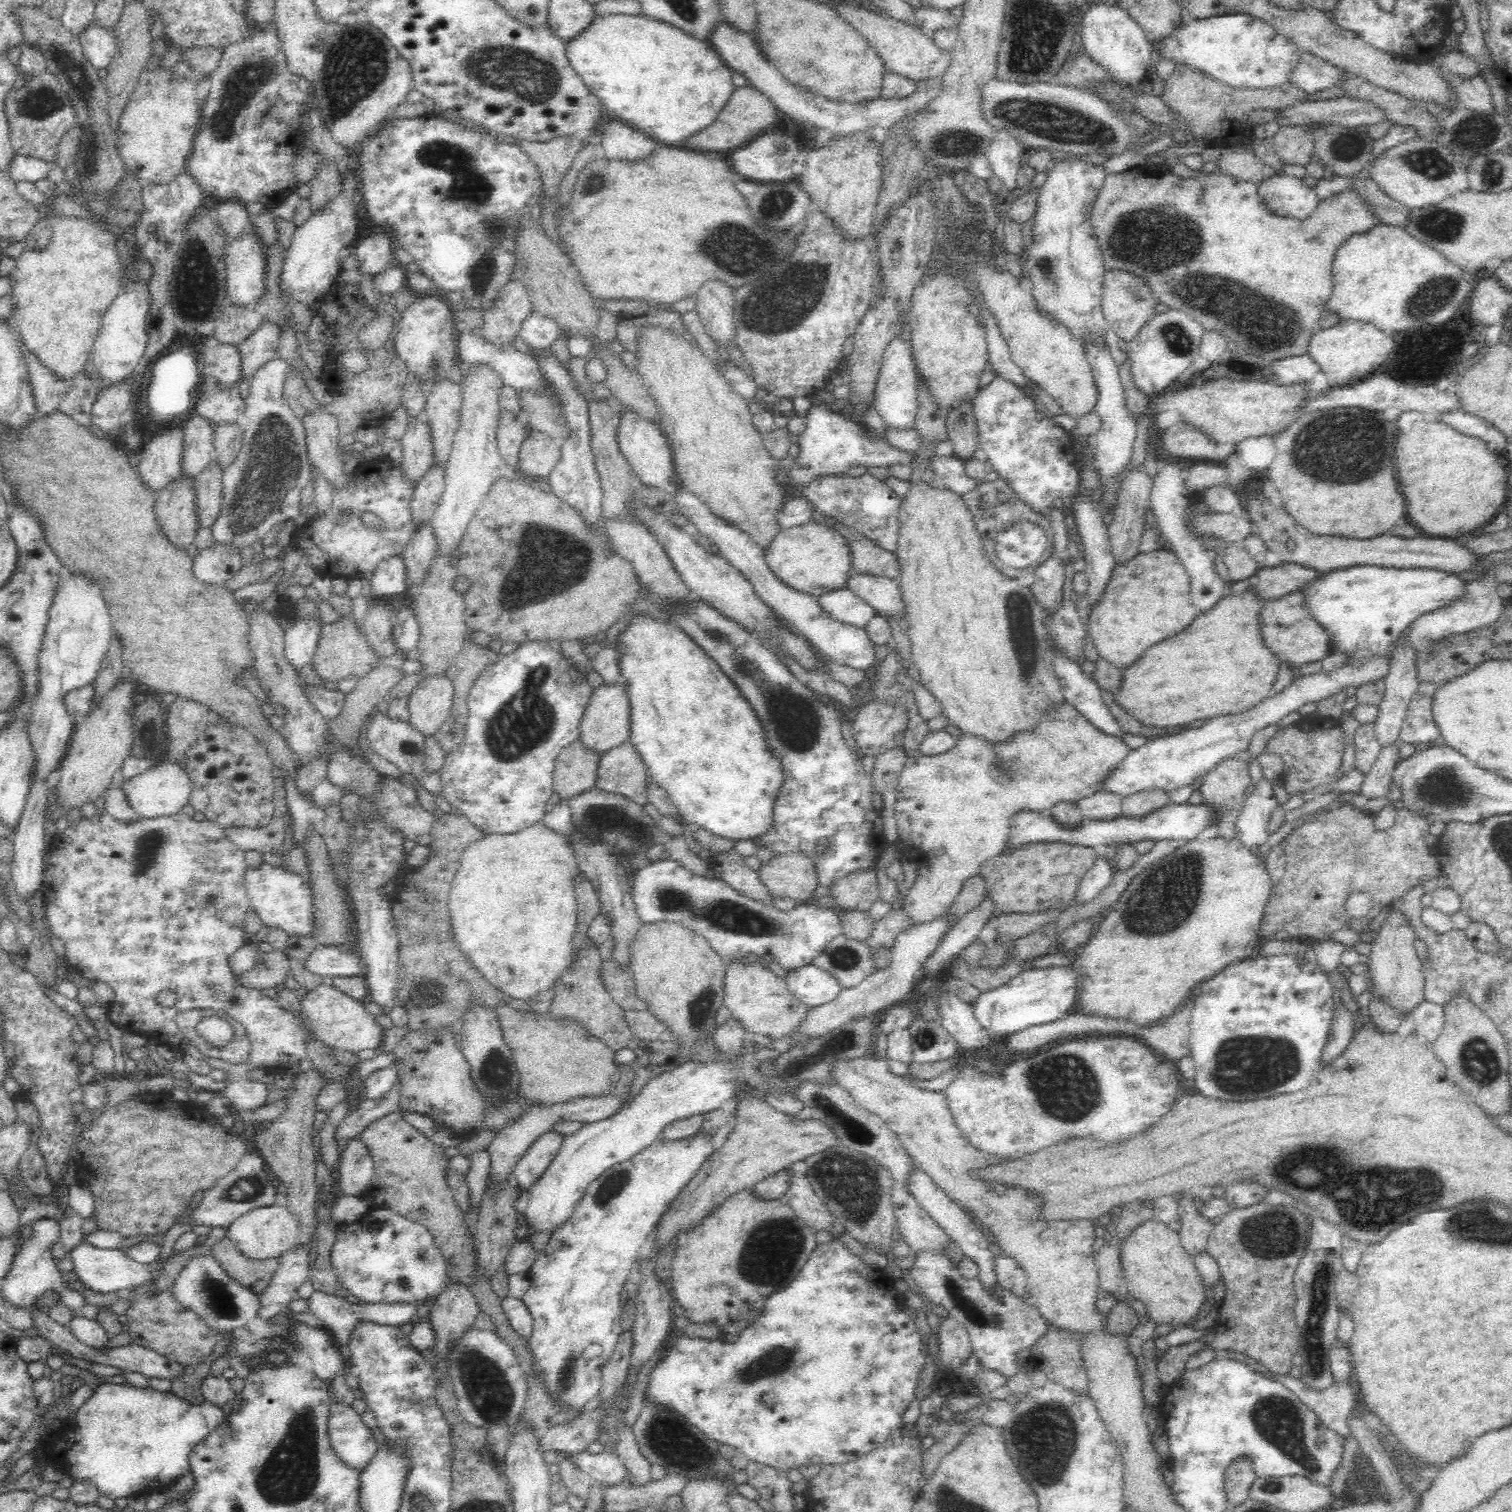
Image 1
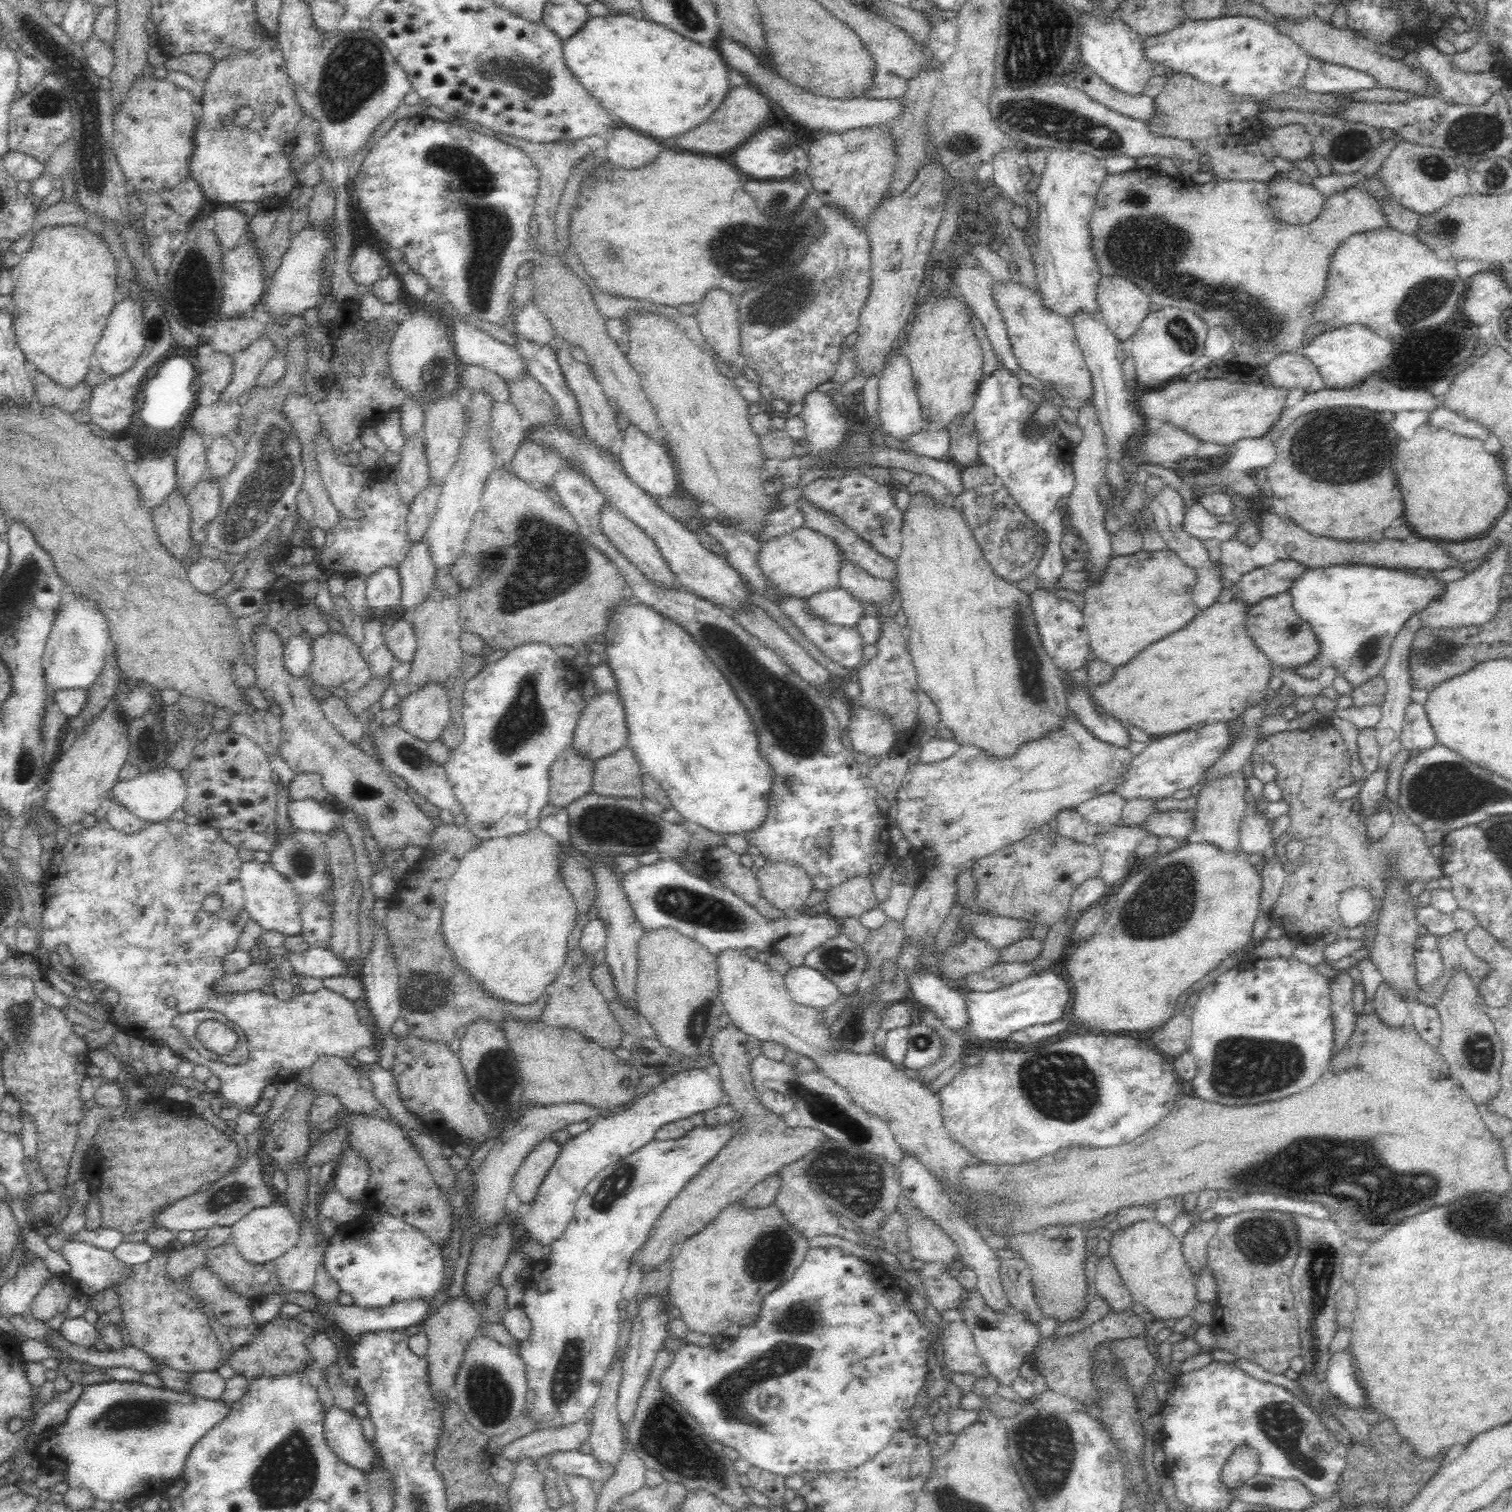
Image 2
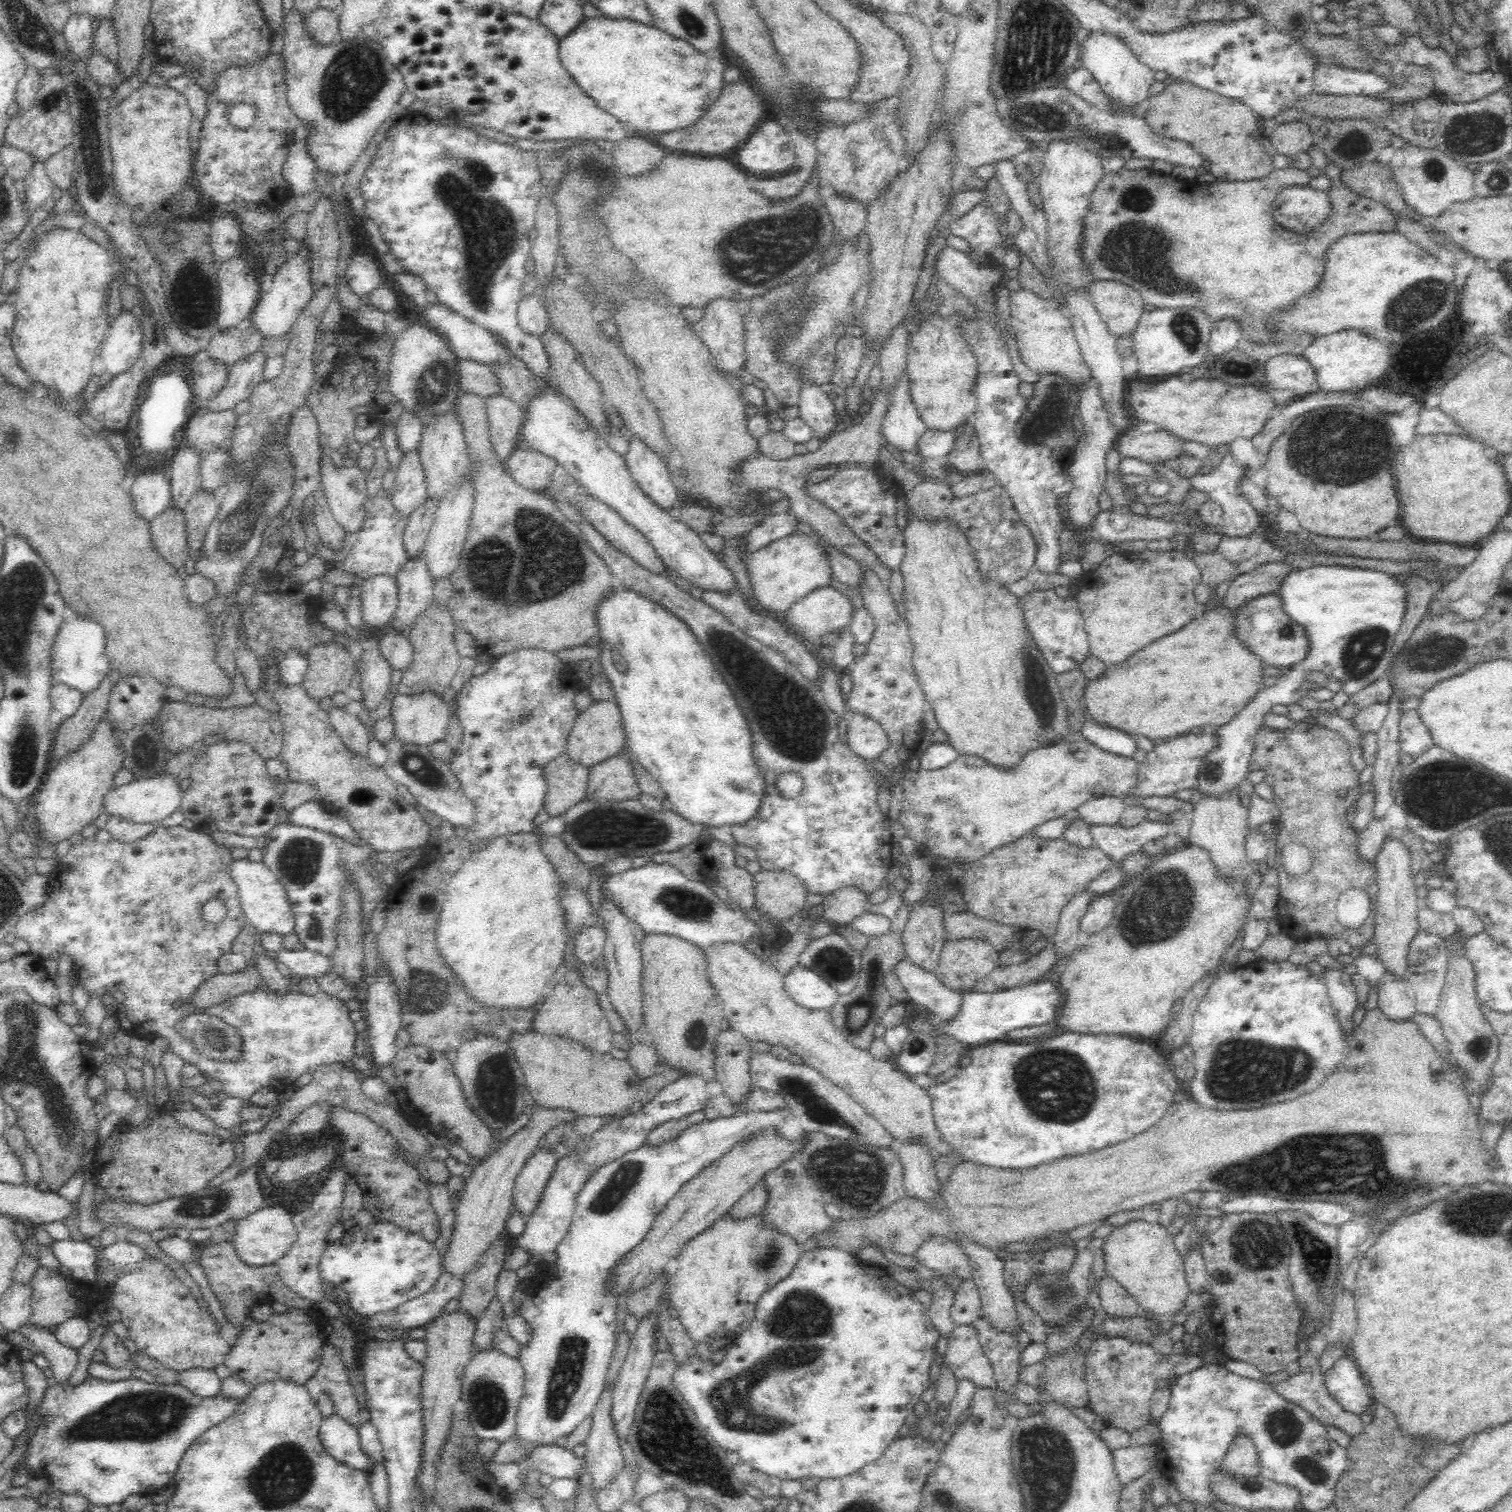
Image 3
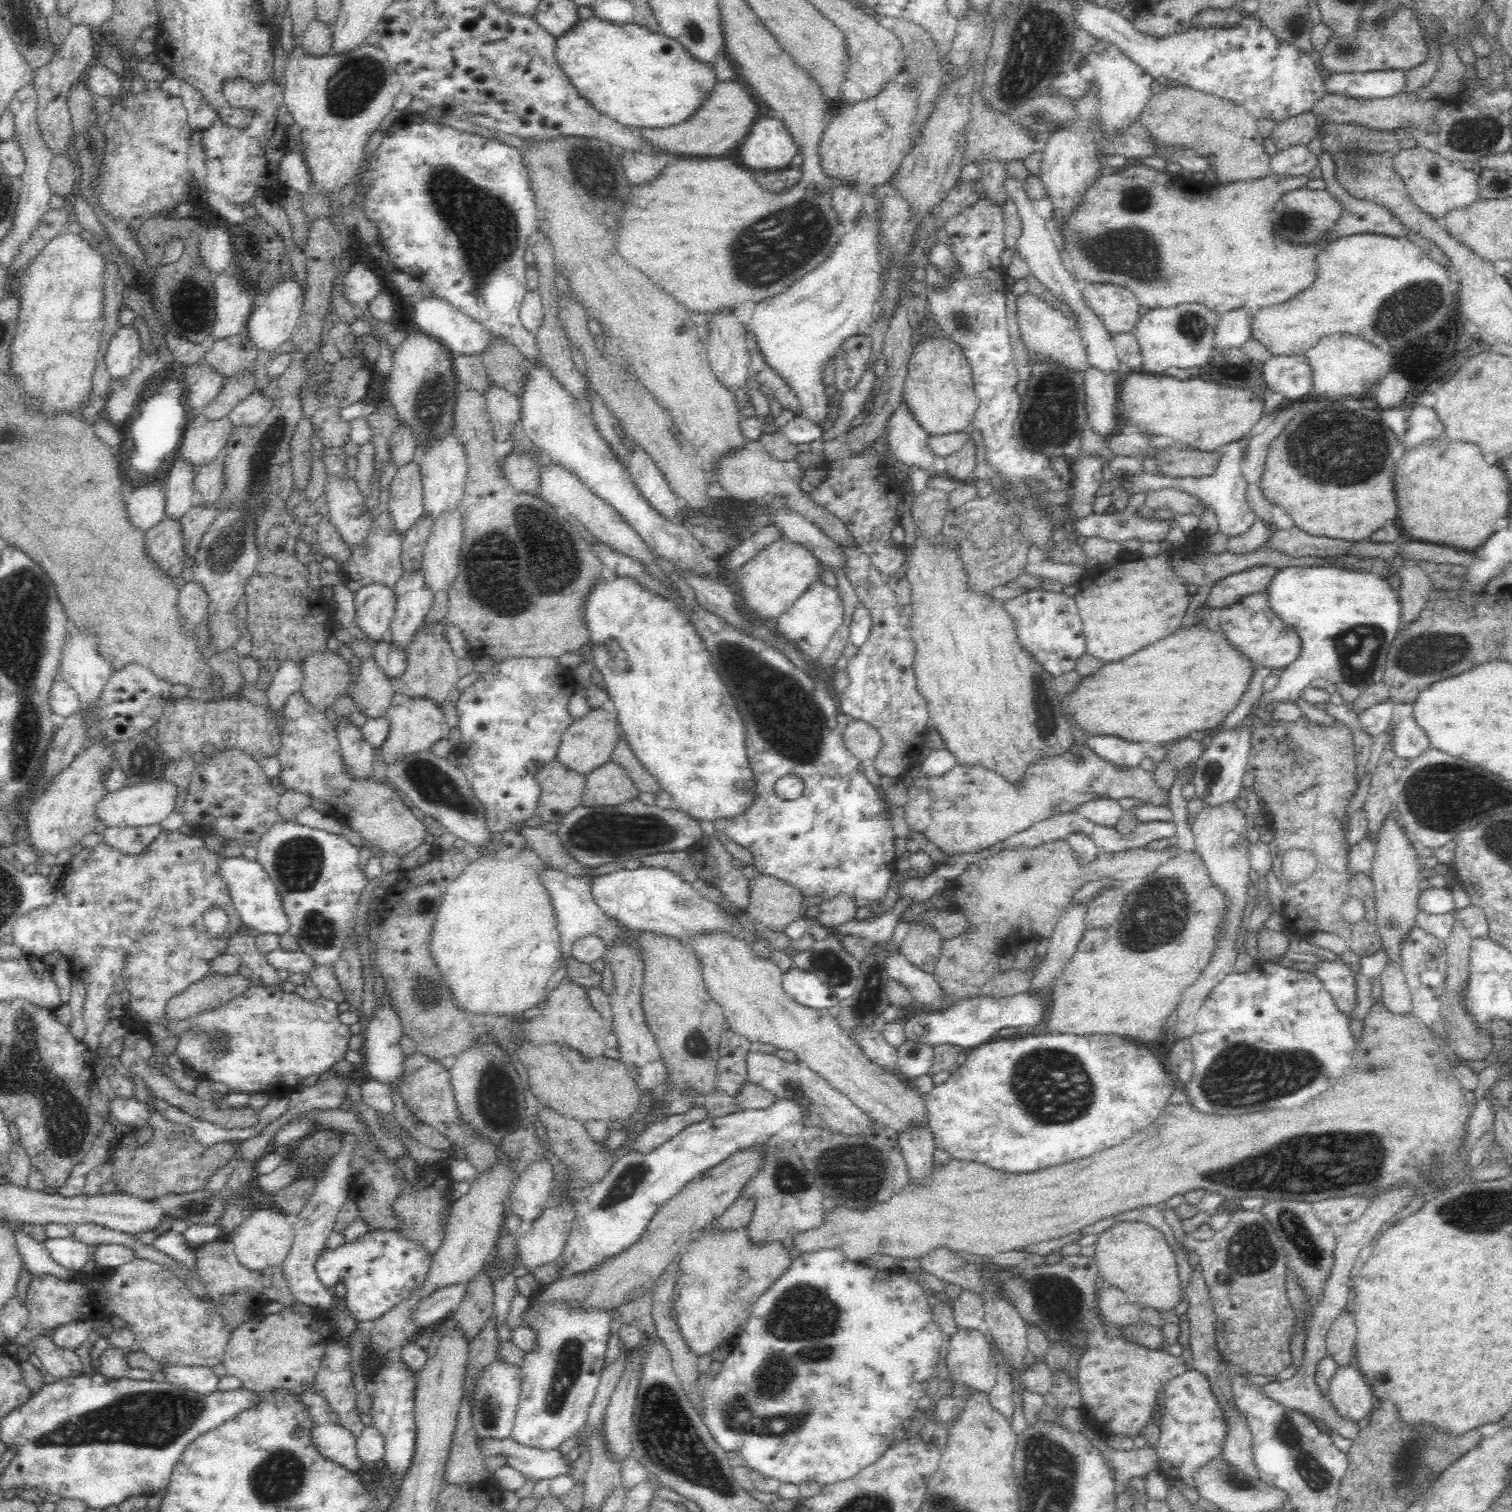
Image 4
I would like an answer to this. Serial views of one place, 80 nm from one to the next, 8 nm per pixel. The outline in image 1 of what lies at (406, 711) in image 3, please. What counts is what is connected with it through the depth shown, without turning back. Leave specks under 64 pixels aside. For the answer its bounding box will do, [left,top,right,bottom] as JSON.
[410,672,454,737]

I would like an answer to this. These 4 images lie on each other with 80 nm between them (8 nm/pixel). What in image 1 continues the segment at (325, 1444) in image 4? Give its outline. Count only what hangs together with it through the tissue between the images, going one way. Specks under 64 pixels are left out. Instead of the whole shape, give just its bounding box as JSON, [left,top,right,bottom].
[328,1403,379,1473]

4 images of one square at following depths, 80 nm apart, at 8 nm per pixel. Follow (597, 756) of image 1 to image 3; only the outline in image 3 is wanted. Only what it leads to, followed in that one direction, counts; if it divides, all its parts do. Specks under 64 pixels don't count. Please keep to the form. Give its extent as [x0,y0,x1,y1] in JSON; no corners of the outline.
[544,751,590,816]

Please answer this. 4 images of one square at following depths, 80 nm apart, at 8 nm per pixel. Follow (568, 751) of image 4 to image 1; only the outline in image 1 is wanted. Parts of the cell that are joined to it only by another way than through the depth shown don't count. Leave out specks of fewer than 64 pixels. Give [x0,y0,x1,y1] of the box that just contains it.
[579,680,630,752]

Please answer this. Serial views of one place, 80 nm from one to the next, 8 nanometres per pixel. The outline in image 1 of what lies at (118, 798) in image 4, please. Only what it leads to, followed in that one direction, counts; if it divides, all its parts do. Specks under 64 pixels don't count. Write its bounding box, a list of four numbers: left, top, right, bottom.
[124,760,192,818]

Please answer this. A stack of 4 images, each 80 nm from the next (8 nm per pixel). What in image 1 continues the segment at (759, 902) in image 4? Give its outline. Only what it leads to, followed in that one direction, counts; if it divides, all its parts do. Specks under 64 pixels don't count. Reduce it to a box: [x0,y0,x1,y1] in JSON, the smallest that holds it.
[758,850,821,904]

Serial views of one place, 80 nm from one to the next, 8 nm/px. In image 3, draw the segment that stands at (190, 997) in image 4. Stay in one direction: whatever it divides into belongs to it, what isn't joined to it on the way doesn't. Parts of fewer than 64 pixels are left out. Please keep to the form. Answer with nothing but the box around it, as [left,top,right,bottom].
[192,965,265,1007]

